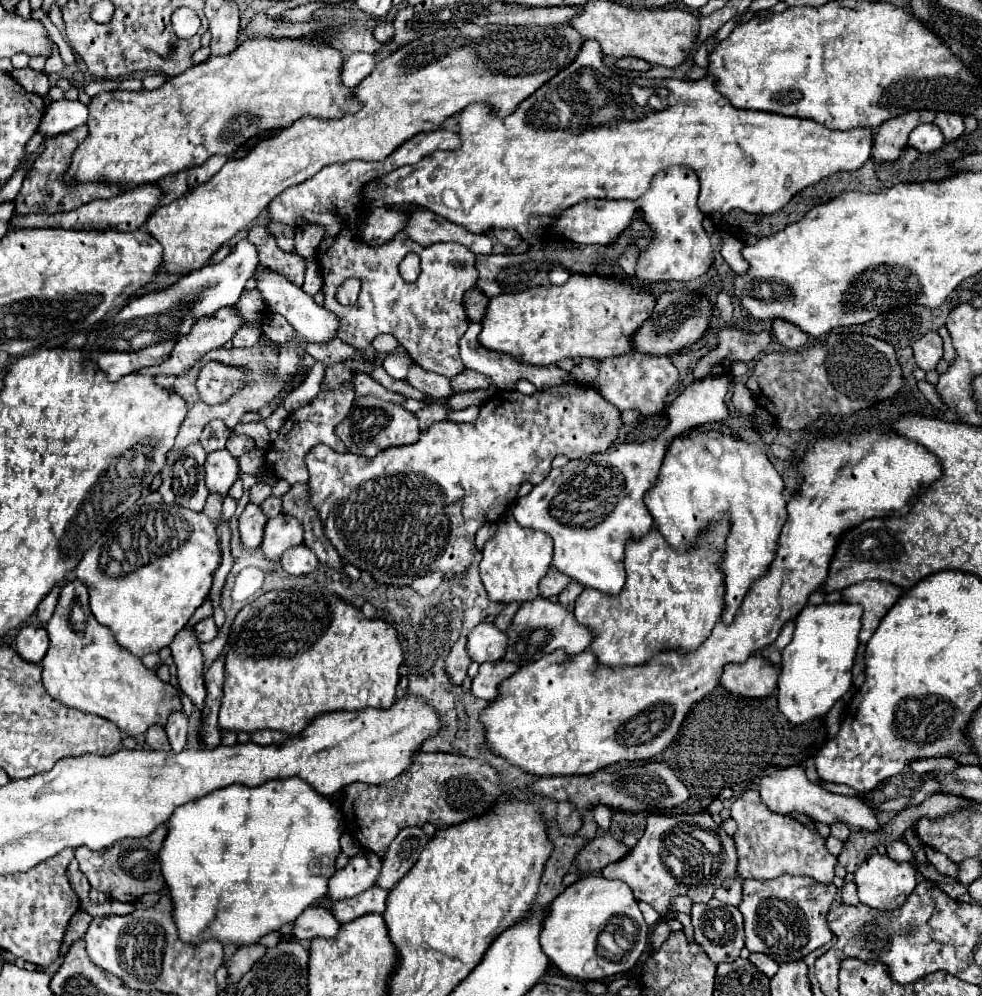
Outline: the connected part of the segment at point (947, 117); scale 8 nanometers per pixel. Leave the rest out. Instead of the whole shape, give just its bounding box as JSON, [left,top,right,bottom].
[934,113,964,141]

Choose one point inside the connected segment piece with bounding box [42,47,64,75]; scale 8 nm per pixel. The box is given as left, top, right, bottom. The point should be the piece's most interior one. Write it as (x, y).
(54, 65)

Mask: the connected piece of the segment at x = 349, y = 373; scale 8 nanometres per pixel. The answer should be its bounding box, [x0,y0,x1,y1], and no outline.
[266,363,356,485]

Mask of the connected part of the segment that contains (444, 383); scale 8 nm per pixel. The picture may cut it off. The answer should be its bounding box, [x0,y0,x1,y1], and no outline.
[406,363,454,399]

